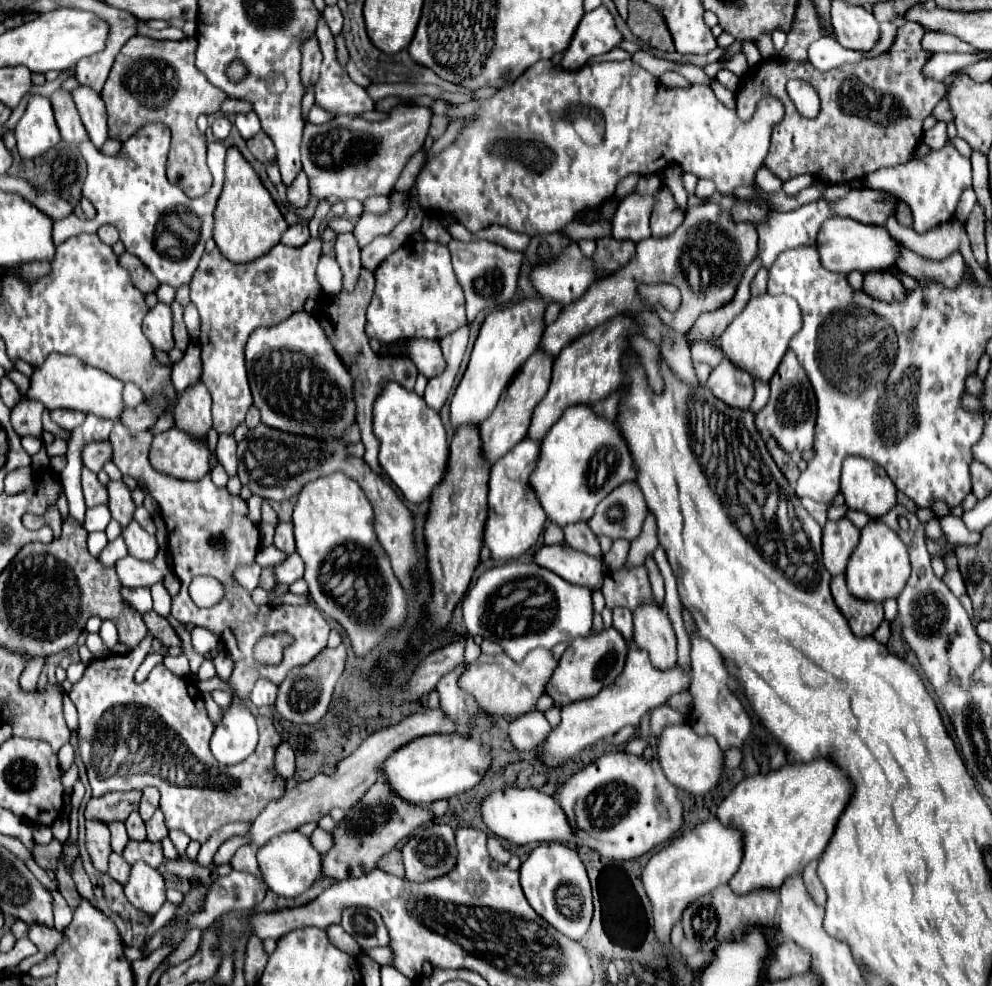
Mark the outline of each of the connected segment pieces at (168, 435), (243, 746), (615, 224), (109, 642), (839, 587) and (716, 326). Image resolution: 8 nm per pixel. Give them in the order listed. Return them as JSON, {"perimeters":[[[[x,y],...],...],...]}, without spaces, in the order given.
{"perimeters":[[[[174,426],[154,438],[150,462],[174,478],[200,480],[210,472],[210,448],[204,438],[184,434]]],[[[230,704],[224,718],[216,724],[214,736],[210,740],[210,750],[214,758],[222,764],[242,762],[250,756],[258,744],[256,718],[244,704]]],[[[628,194],[614,218],[612,218],[612,236],[616,240],[634,240],[640,242],[644,238],[650,238],[648,220],[656,202],[656,194]]],[[[104,620],[102,628],[100,628],[100,636],[108,648],[114,648],[118,644],[118,630],[114,628],[114,622]]],[[[838,574],[838,576],[832,578],[830,590],[832,590],[836,606],[840,608],[840,612],[850,622],[850,628],[852,628],[854,634],[858,634],[858,636],[870,636],[878,628],[878,624],[884,618],[880,602],[866,602],[866,600],[854,598],[848,592],[846,576],[844,574]]],[[[756,257],[746,268],[736,290],[736,296],[732,298],[732,302],[728,302],[726,306],[722,306],[722,308],[716,310],[716,312],[702,314],[702,316],[694,322],[690,336],[686,336],[686,340],[688,340],[690,344],[696,342],[696,340],[710,340],[710,338],[714,338],[714,336],[720,336],[720,334],[726,330],[726,326],[732,322],[732,318],[738,316],[738,314],[744,310],[746,302],[750,300],[750,283],[761,266],[760,258]]]]}

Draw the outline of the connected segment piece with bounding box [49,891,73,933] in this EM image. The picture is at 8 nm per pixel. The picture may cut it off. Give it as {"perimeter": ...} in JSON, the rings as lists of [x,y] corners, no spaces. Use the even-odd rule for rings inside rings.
{"perimeter":[[[49,891],[53,897],[53,913],[55,928],[62,933],[62,930],[70,924],[73,917],[72,909],[58,891]]]}

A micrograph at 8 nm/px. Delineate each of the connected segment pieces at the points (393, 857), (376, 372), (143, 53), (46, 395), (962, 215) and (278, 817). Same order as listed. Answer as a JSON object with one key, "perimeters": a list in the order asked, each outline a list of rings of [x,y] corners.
{"perimeters":[[[[398,848],[390,850],[390,852],[388,852],[388,854],[382,858],[382,862],[378,862],[378,866],[380,866],[382,870],[386,870],[386,872],[394,874],[394,876],[404,876],[404,866],[402,866],[402,852],[400,852]]],[[[362,268],[360,276],[358,276],[358,286],[354,286],[354,290],[350,294],[340,292],[340,294],[332,296],[326,302],[324,316],[320,316],[320,318],[324,318],[330,324],[328,340],[334,346],[336,354],[342,358],[342,364],[350,370],[350,376],[354,378],[354,400],[356,400],[356,410],[358,410],[356,424],[360,428],[362,442],[366,446],[364,458],[374,468],[374,472],[380,472],[380,466],[378,466],[378,440],[372,434],[372,404],[374,404],[376,396],[380,394],[382,386],[388,384],[388,382],[398,382],[404,388],[412,390],[414,382],[416,382],[416,376],[418,376],[418,368],[412,362],[408,362],[408,358],[380,356],[370,348],[370,340],[364,332],[364,324],[366,324],[366,306],[372,298],[372,292],[374,292],[374,272],[370,272],[368,268]]],[[[148,36],[130,38],[114,60],[110,76],[102,88],[102,98],[108,110],[108,138],[126,142],[134,130],[146,122],[164,122],[170,126],[171,145],[167,158],[168,180],[182,188],[190,198],[206,194],[212,186],[212,176],[206,164],[206,138],[196,128],[200,114],[214,114],[220,110],[226,92],[212,86],[194,66],[196,40],[154,40]]],[[[50,354],[46,362],[34,370],[32,380],[30,380],[30,390],[28,398],[32,400],[42,400],[46,410],[56,410],[56,408],[70,408],[70,410],[80,410],[84,414],[96,414],[98,418],[106,420],[120,420],[124,406],[122,406],[122,388],[124,382],[94,368],[86,366],[80,358],[66,356],[66,354]]],[[[972,187],[967,188],[957,205],[955,218],[965,226],[967,218],[969,217],[970,213],[972,212],[974,206],[976,205],[976,194]]],[[[424,710],[424,712],[416,712],[408,718],[404,718],[400,724],[396,726],[388,726],[380,732],[374,732],[372,736],[368,736],[358,748],[356,752],[352,752],[348,758],[340,760],[336,766],[334,774],[318,774],[312,780],[306,782],[298,782],[292,784],[286,794],[276,800],[270,802],[264,812],[252,822],[250,830],[246,836],[250,836],[250,846],[260,848],[264,846],[268,840],[272,840],[274,836],[288,832],[288,830],[296,830],[298,826],[312,822],[312,820],[320,820],[324,814],[328,814],[332,808],[350,808],[354,804],[360,802],[360,798],[366,794],[366,790],[378,780],[376,770],[380,768],[380,764],[386,760],[386,756],[400,748],[402,744],[424,736],[424,734],[446,734],[446,732],[454,732],[454,724],[444,716],[444,712],[438,710]]]]}

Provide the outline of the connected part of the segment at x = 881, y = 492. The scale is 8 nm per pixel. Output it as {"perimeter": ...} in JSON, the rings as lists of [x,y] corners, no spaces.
{"perimeter":[[[850,456],[842,466],[840,490],[852,510],[864,510],[872,518],[880,518],[896,504],[896,486],[886,470],[868,458]]]}

